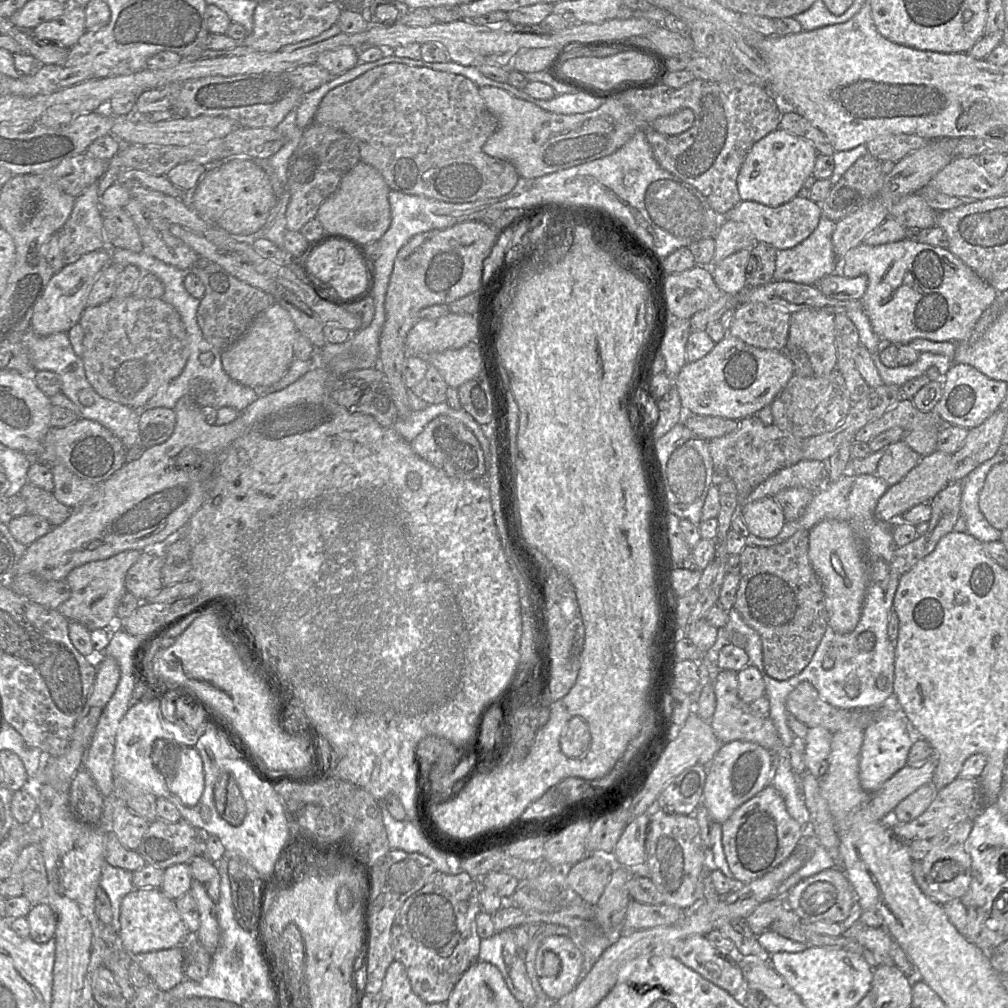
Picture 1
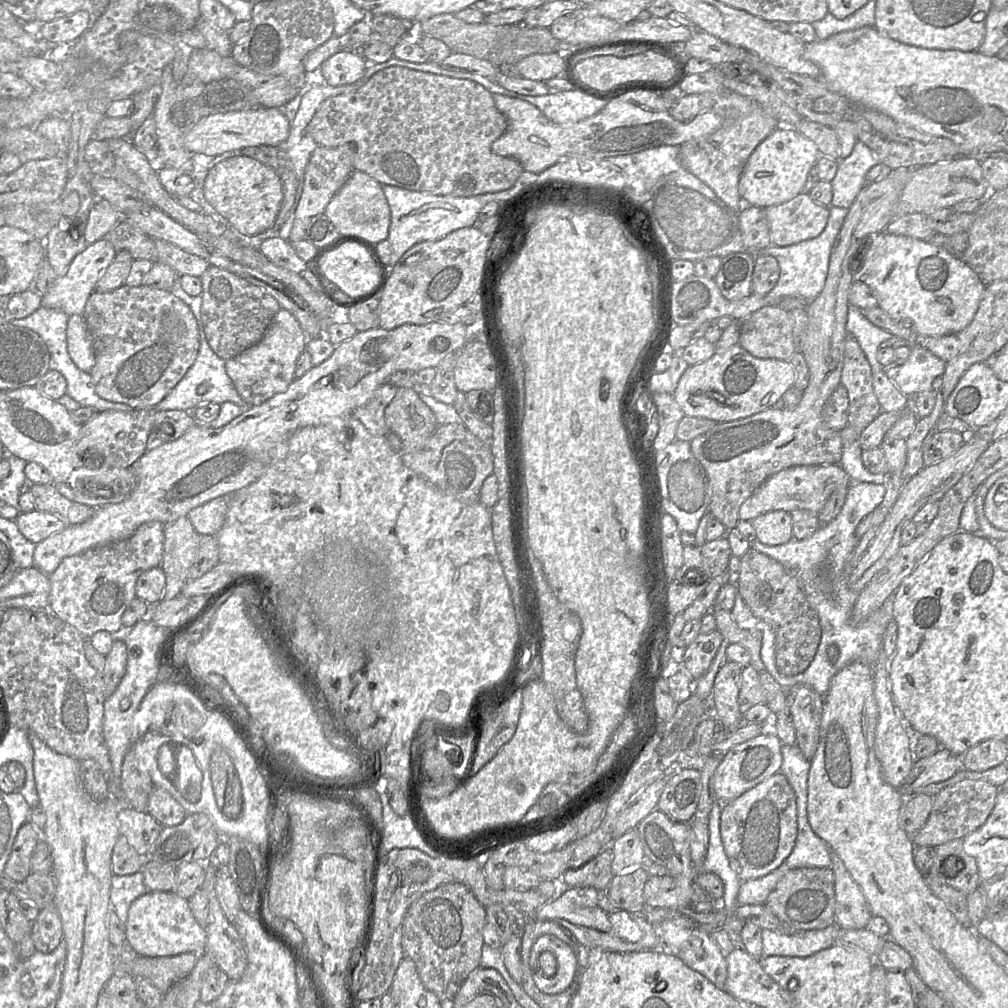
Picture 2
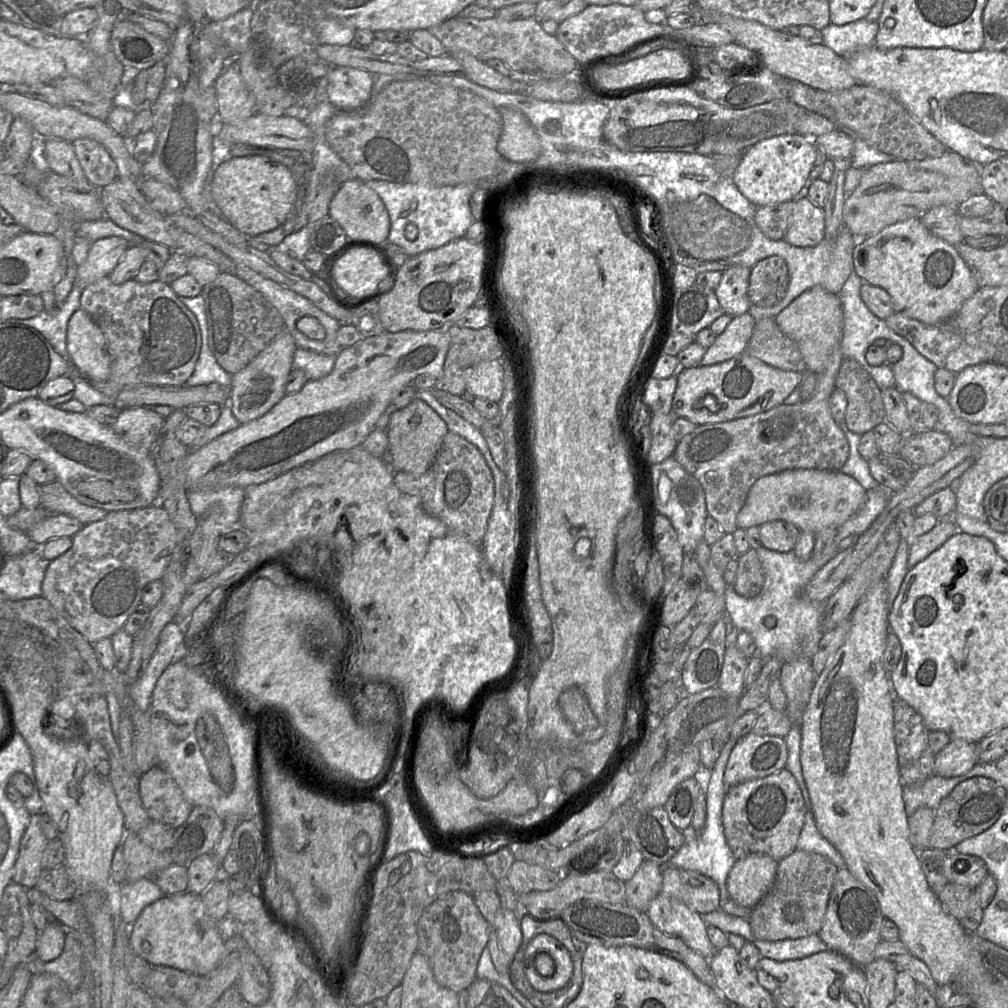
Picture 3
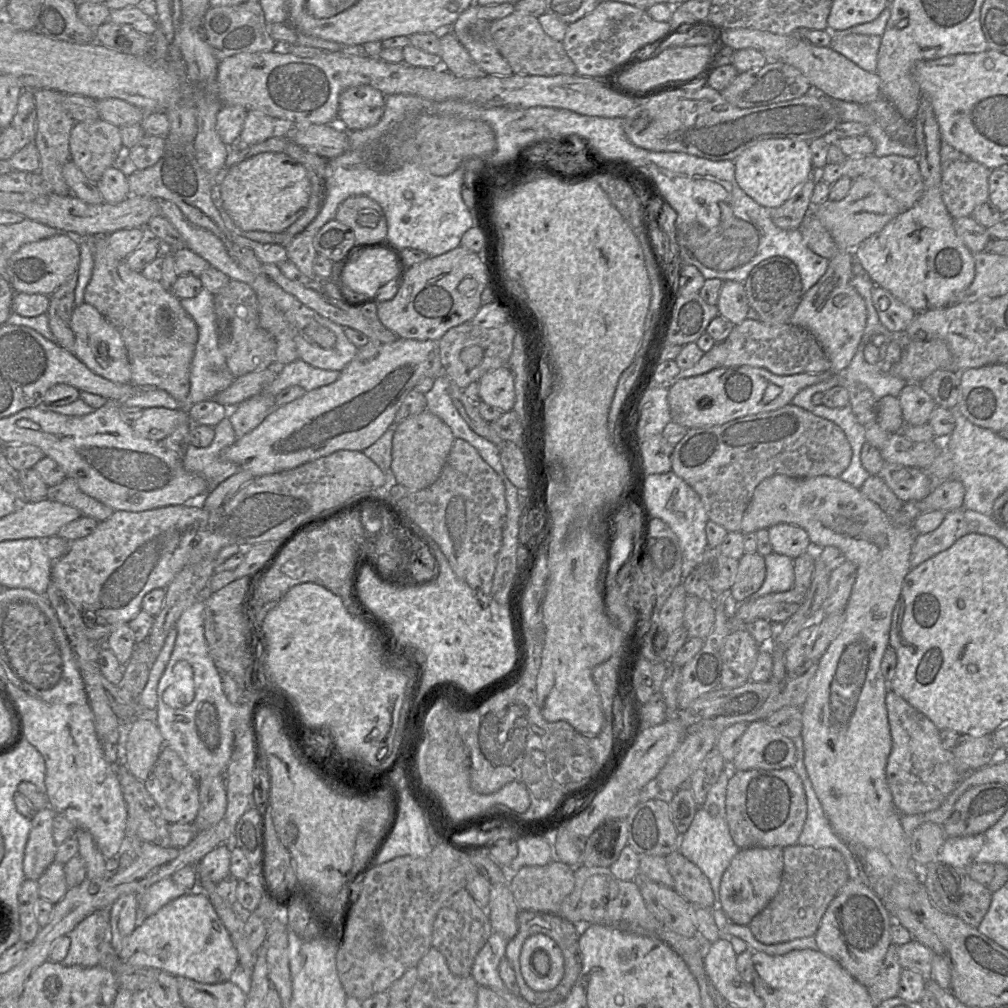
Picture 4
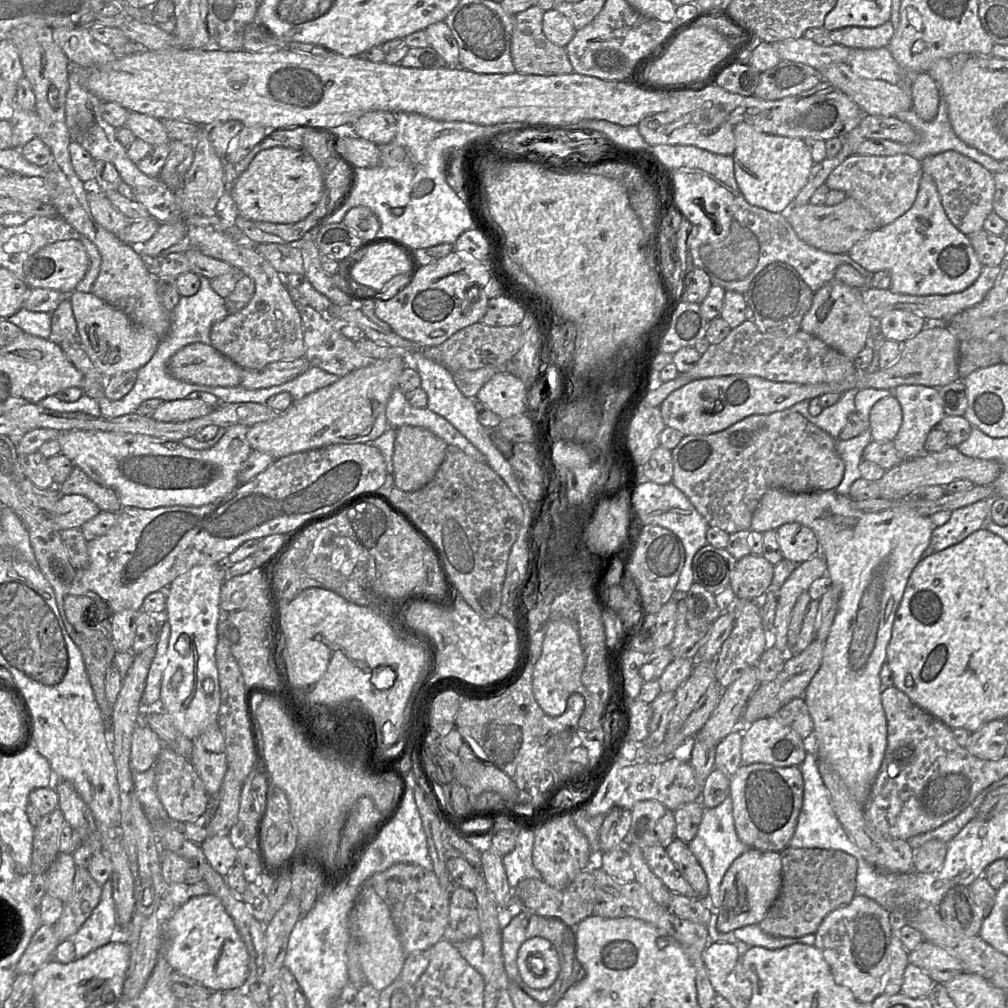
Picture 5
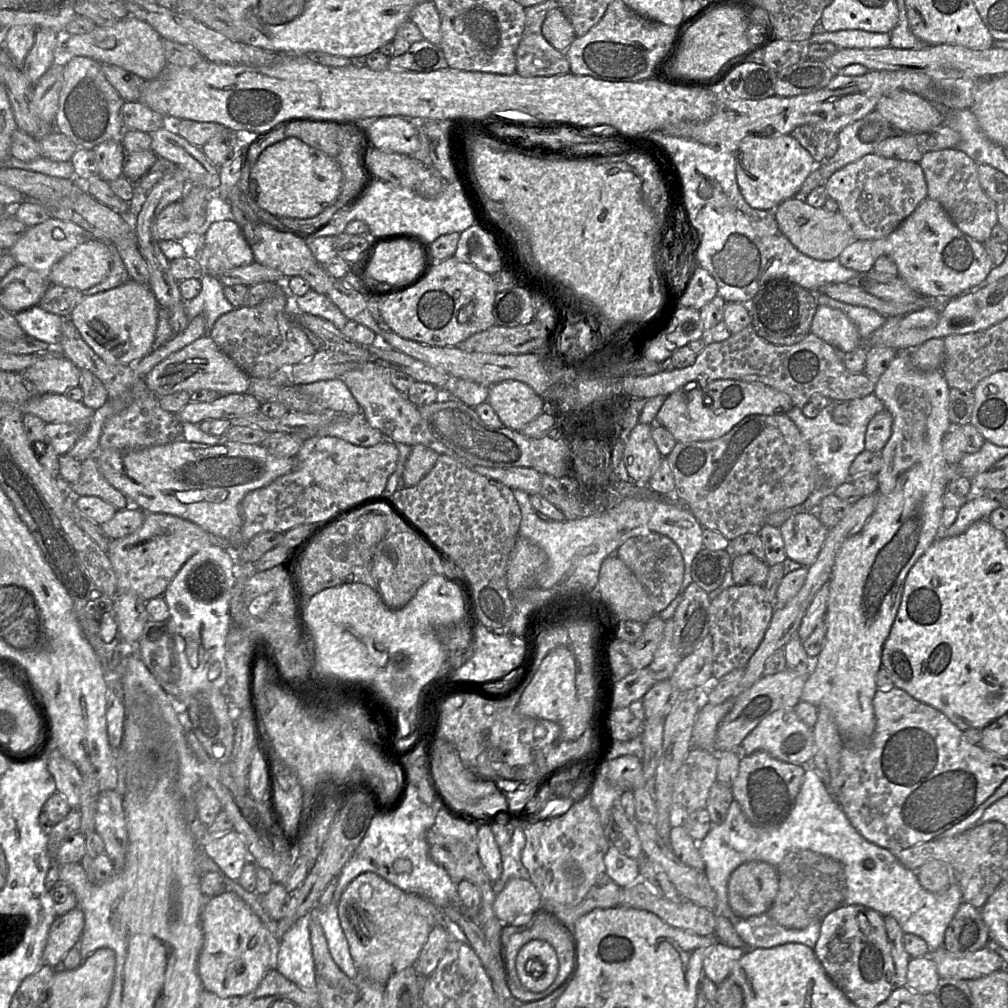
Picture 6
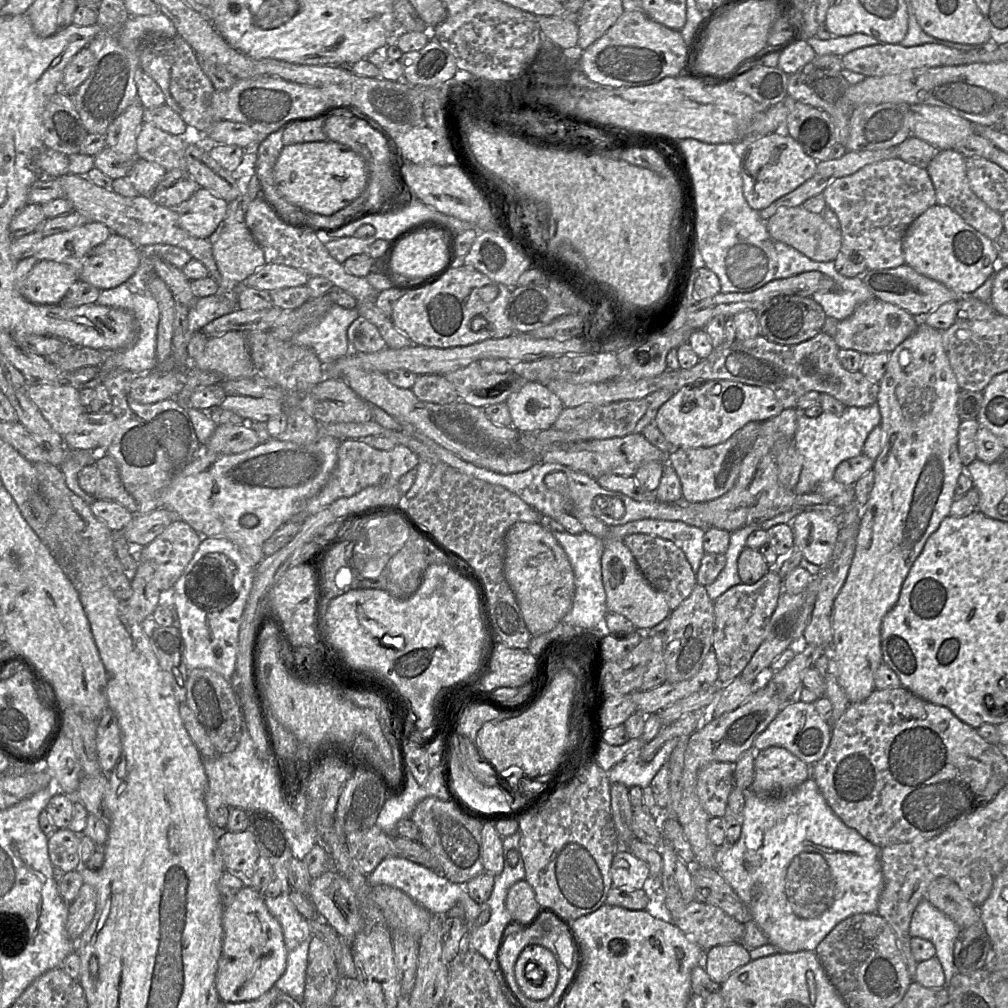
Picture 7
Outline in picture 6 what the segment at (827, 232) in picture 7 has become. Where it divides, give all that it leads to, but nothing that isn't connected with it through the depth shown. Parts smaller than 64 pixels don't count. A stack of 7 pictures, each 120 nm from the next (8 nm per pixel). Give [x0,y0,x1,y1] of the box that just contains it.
[773,196,855,261]

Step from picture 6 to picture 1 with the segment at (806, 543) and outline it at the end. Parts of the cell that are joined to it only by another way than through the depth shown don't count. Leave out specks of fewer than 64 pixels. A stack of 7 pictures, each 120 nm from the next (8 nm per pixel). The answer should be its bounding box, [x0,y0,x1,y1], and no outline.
[739,497,786,539]

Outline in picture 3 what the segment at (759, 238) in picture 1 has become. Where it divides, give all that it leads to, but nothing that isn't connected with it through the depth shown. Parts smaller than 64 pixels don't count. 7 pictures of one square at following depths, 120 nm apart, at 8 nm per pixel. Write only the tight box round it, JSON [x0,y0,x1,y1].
[782,195,825,247]

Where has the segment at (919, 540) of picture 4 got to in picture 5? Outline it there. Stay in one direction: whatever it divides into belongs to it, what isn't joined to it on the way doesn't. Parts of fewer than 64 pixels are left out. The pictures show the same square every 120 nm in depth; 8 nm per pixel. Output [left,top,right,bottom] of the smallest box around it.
[921,500,991,558]

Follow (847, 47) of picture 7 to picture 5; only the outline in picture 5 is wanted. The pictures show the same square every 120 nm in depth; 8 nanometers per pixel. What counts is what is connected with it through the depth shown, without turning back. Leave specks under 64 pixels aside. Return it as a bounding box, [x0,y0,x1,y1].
[828,21,894,49]

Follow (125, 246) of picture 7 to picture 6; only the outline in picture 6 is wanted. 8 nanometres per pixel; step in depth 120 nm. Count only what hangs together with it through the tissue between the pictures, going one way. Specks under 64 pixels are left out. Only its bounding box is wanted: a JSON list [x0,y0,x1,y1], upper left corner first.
[48,237,111,291]

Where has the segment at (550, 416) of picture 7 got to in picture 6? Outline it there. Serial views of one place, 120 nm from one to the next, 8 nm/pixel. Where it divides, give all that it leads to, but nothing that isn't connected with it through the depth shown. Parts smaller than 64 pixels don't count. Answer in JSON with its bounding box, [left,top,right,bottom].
[487,380,545,431]

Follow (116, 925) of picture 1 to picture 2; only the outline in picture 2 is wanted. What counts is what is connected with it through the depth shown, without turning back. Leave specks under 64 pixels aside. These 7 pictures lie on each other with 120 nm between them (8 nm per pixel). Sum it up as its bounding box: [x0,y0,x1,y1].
[110,871,148,925]

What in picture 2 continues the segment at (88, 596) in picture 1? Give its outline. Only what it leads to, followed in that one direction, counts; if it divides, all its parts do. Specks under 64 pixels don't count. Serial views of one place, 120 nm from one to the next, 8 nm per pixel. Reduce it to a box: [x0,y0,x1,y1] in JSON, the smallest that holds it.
[49,521,165,639]

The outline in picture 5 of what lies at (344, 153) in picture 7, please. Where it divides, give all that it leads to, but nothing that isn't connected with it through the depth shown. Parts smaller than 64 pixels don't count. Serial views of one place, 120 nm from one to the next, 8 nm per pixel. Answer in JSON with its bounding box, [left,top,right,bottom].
[230,147,323,224]

